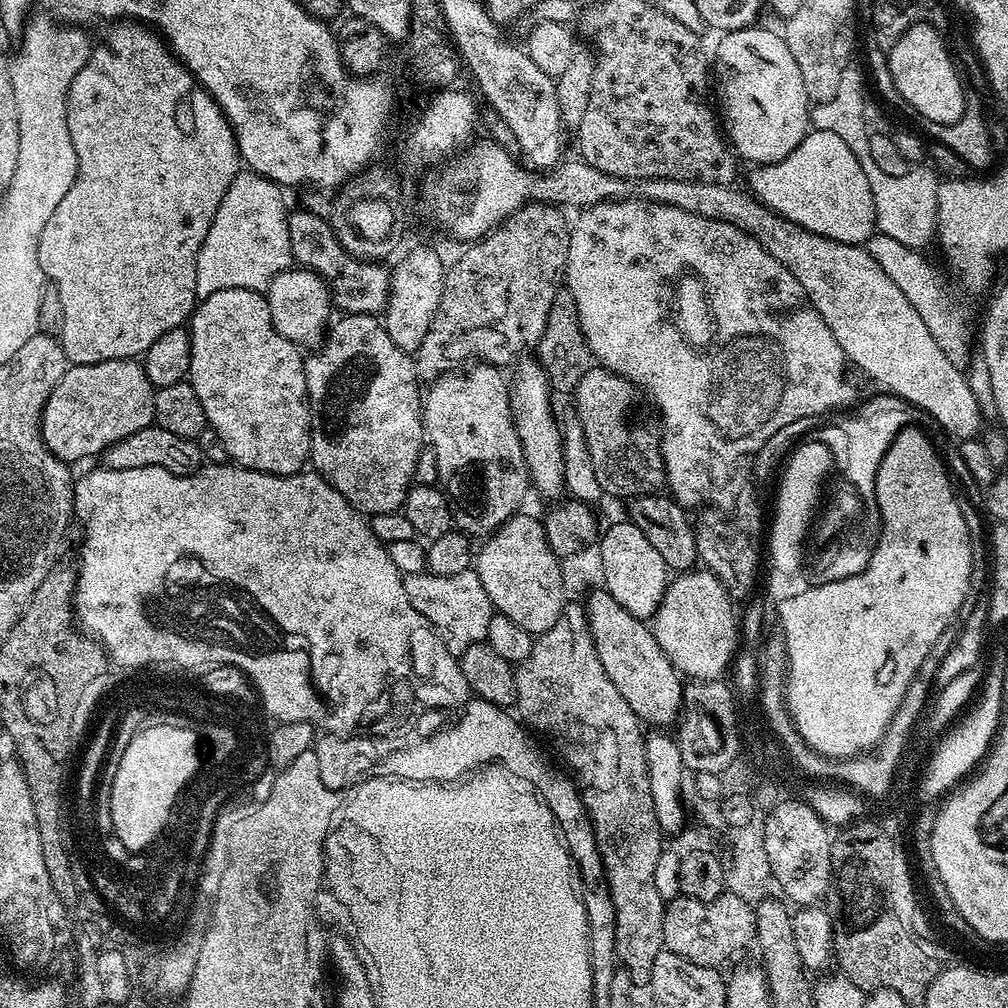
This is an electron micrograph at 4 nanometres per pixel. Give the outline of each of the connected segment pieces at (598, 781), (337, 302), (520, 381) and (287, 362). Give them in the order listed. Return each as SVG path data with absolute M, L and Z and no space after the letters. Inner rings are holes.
M572 602L565 603L564 609L560 612L558 622L554 622L554 626L550 626L550 630L546 630L541 636L535 637L532 641L530 654L522 663L515 665L513 680L516 687L514 708L518 713L519 719L537 737L545 736L556 747L557 754L564 759L565 765L563 764L563 767L565 769L572 768L573 773L571 772L571 775L575 779L576 789L579 790L582 802L590 814L590 822L594 826L594 834L598 842L598 854L604 863L606 878L610 886L610 898L614 898L614 918L616 919L614 942L616 943L616 959L619 967L627 970L633 985L651 985L654 958L658 958L658 954L665 951L664 939L662 938L662 918L664 917L666 902L658 894L658 889L654 887L654 865L658 863L658 858L662 851L662 845L660 845L662 833L658 826L658 820L654 818L654 798L650 798L650 778L646 770L646 750L644 749L646 732L643 732L645 729L642 727L642 721L634 714L634 710L630 710L630 706L626 706L626 698L622 698L622 694L614 686L614 682L610 682L610 678L606 678L606 670L602 666L602 662L598 662L598 650L594 650L594 638L590 634L587 611L581 605L579 608L578 605L572 604Z
M292 210L287 213L287 217L293 261L299 267L318 274L328 283L333 305L344 314L383 313L384 307L388 305L388 291L392 282L389 269L387 267L384 269L383 263L352 256L340 244L331 223L325 217L323 220L318 213Z
M524 358L515 365L516 373L510 376L508 402L512 407L512 421L520 439L524 462L528 467L528 479L534 492L556 502L565 495L564 490L564 437L558 416L552 413L554 393L548 387L548 379L542 366L535 359Z
M228 289L220 290L210 297L201 299L190 317L190 335L192 337L190 370L186 380L192 385L194 394L198 394L198 402L202 402L202 410L206 410L208 427L215 430L218 438L222 438L222 446L226 446L229 461L241 468L249 468L255 472L265 472L275 476L293 476L295 472L301 471L309 463L312 455L312 409L308 406L305 357L300 356L301 349L294 342L290 342L286 338L282 338L282 334L278 334L278 330L270 318L267 295L263 291L255 292L252 289Z

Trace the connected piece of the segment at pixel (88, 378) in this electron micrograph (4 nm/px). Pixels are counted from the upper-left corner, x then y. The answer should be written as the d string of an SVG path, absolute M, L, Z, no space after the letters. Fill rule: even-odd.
M139 359L99 360L97 364L74 364L54 386L40 415L40 433L46 446L60 460L99 457L122 438L153 427L156 389Z

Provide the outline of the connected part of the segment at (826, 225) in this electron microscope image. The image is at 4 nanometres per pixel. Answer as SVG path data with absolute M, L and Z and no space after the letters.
M827 130L809 131L786 158L751 170L747 185L751 195L800 228L831 240L859 245L877 231L874 202L865 173L853 151L836 134Z

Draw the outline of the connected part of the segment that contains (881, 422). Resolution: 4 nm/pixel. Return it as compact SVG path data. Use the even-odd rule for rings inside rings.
M891 394L876 395L880 396L872 396L869 400L861 399L840 424L840 432L844 435L842 476L857 488L857 493L862 498L875 497L878 466L882 466L886 450L896 441L901 430L913 423L914 408L907 400Z

